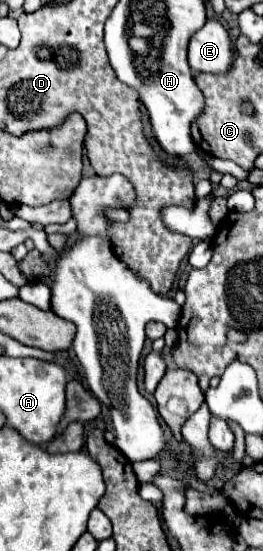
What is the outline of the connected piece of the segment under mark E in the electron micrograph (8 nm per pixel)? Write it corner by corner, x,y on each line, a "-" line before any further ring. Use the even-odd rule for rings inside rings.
207,20
207,24
191,36
187,58
193,72
219,74
229,70
233,64
233,42
219,20

